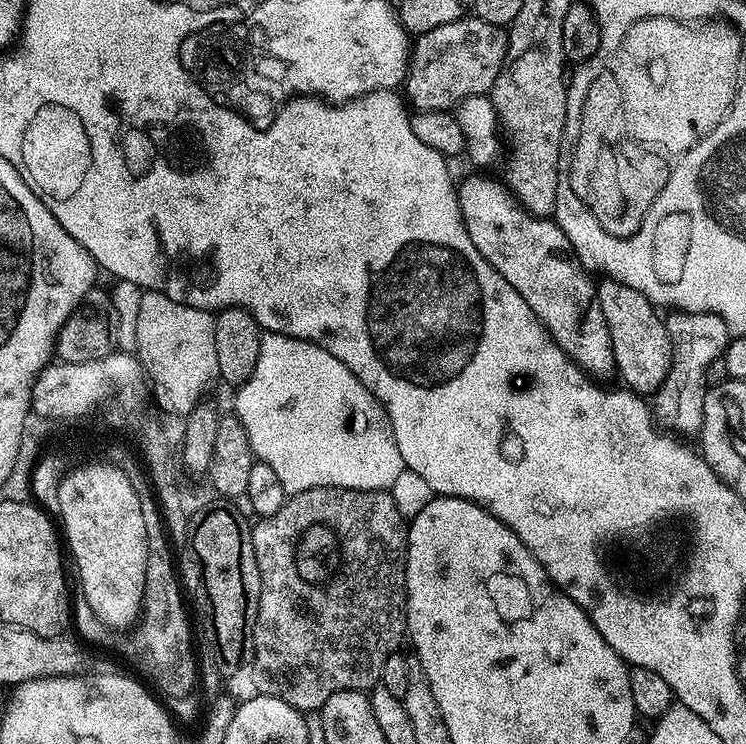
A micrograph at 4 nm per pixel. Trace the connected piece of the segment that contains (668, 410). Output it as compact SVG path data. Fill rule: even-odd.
M672 310L667 313L666 323L672 340L672 361L662 386L654 393L654 416L673 433L696 434L704 421L704 399L710 387L704 368L723 357L730 333L724 319L713 312Z

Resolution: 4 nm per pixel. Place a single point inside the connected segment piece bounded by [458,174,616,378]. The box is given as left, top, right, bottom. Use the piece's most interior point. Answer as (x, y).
(531, 252)

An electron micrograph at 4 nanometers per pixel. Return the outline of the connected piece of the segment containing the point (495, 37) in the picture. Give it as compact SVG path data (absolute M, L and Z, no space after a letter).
M474 14L469 15L469 20L461 18L429 32L421 32L415 37L410 52L403 95L417 113L452 112L464 99L491 93L507 52L505 33L497 25L482 22Z

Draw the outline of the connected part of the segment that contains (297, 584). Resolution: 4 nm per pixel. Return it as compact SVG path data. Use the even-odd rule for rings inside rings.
M311 488L310 490L302 490L301 492L289 495L285 499L284 505L278 510L278 514L263 517L252 530L252 545L254 546L254 554L258 562L258 570L260 571L260 601L258 602L258 610L256 611L256 620L254 621L254 630L252 631L252 658L250 661L250 672L252 668L252 684L256 687L255 691L261 696L269 696L270 698L278 698L282 702L286 702L290 707L296 708L302 714L319 713L320 707L326 702L326 698L330 698L330 694L338 694L342 690L354 690L355 692L368 692L381 683L383 667L386 666L386 660L391 655L401 651L400 643L405 643L406 633L408 631L408 591L406 590L406 562L408 561L408 524L406 517L398 514L398 506L394 506L394 498L391 491L360 491L358 489L346 488Z

